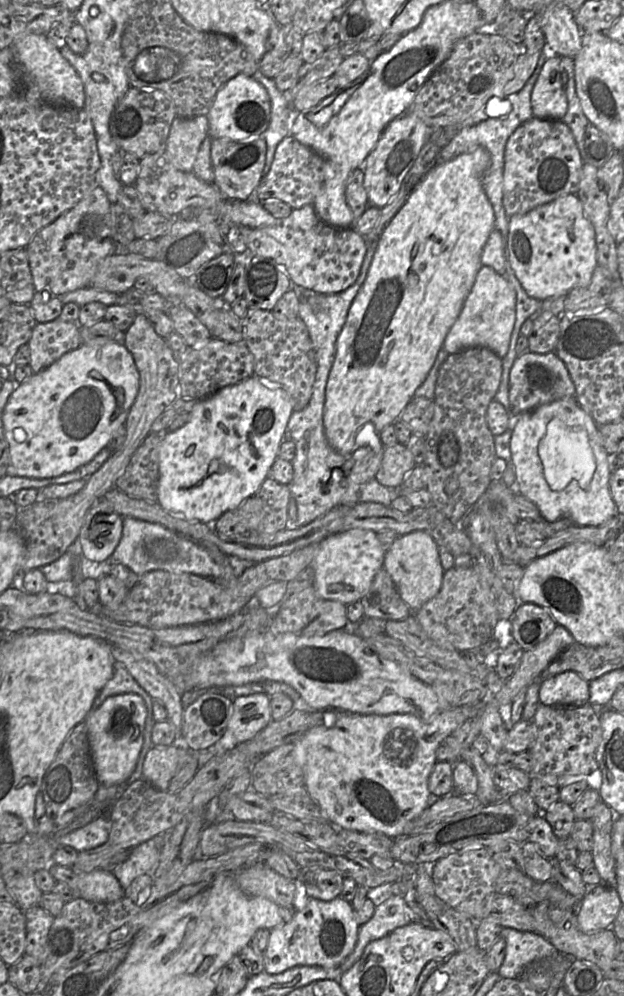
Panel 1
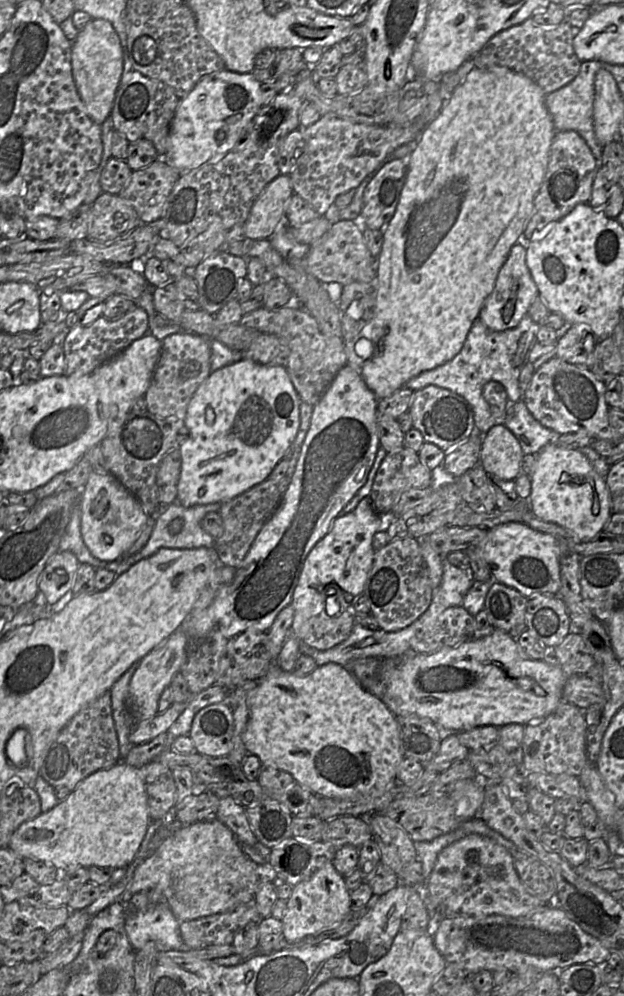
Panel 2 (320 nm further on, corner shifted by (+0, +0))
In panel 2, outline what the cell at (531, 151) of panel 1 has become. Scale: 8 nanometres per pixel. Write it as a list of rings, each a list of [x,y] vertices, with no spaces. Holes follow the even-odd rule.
[[[573,130],[556,131],[549,150],[547,170],[534,198],[530,219],[523,231],[527,240],[549,228],[550,223],[560,220],[578,204],[589,203],[594,177],[601,161],[597,161],[585,140]]]

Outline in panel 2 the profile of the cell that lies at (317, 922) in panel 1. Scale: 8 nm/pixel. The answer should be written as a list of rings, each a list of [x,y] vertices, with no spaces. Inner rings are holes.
[[[333,862],[326,863],[308,880],[299,882],[286,900],[286,911],[282,919],[283,941],[294,943],[305,937],[318,934],[339,925],[351,911],[350,891],[345,877],[337,872]]]

